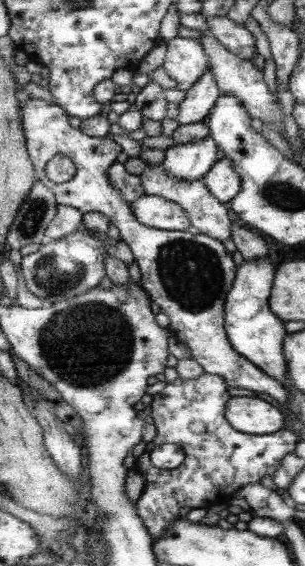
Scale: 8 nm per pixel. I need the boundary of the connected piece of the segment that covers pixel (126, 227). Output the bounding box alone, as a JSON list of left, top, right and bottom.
[22,97,287,402]

